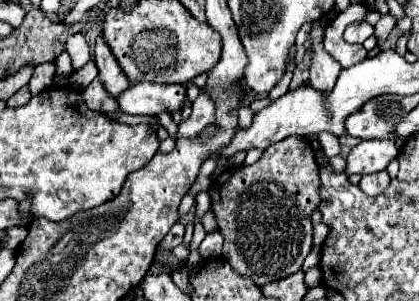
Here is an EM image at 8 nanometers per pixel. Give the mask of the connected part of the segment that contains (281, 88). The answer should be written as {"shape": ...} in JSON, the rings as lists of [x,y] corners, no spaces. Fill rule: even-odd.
{"shape":[[[293,45],[291,51],[289,52],[289,63],[287,64],[287,69],[285,71],[285,75],[280,79],[280,81],[273,87],[273,89],[269,92],[268,98],[271,100],[275,100],[280,96],[284,95],[289,90],[289,84],[293,77],[293,70],[295,69],[295,53],[297,47]]]}

